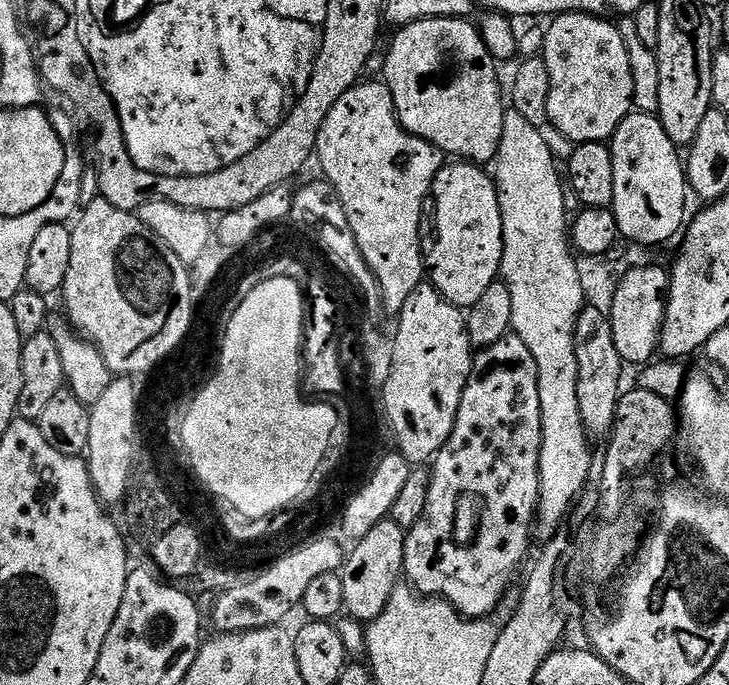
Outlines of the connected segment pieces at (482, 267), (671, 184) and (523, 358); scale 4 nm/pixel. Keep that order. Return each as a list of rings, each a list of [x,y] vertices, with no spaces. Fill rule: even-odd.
[[[448,162],[434,178],[430,193],[431,203],[436,203],[436,241],[426,252],[426,272],[433,288],[455,308],[467,310],[482,298],[482,293],[500,276],[502,262],[502,210],[498,206],[496,182],[484,173],[481,165],[471,162]]]
[[[635,110],[629,112],[612,135],[610,147],[614,158],[614,198],[611,210],[616,215],[620,236],[633,240],[636,244],[664,244],[672,239],[675,241],[686,224],[684,211],[688,208],[690,189],[681,149],[670,138],[670,134],[666,134],[659,115]]]
[[[515,334],[503,336],[494,346],[479,349],[472,362],[472,373],[466,382],[462,402],[458,406],[458,418],[450,438],[441,446],[431,461],[432,477],[428,480],[428,497],[424,500],[424,517],[413,528],[407,529],[404,538],[404,574],[403,579],[415,588],[421,596],[443,598],[452,604],[457,612],[469,618],[488,618],[499,608],[504,597],[509,595],[512,579],[520,567],[525,567],[524,559],[528,556],[528,547],[534,544],[534,525],[536,508],[540,505],[540,487],[538,486],[538,454],[542,450],[542,406],[538,402],[538,366],[530,346],[522,342]]]

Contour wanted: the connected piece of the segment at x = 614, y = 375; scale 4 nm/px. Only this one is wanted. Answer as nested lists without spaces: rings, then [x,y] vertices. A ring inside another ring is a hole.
[[[585,306],[578,314],[574,350],[578,358],[578,410],[582,414],[584,429],[589,437],[607,437],[616,425],[616,407],[622,395],[620,379],[624,376],[626,365],[614,346],[614,330],[603,307]]]

